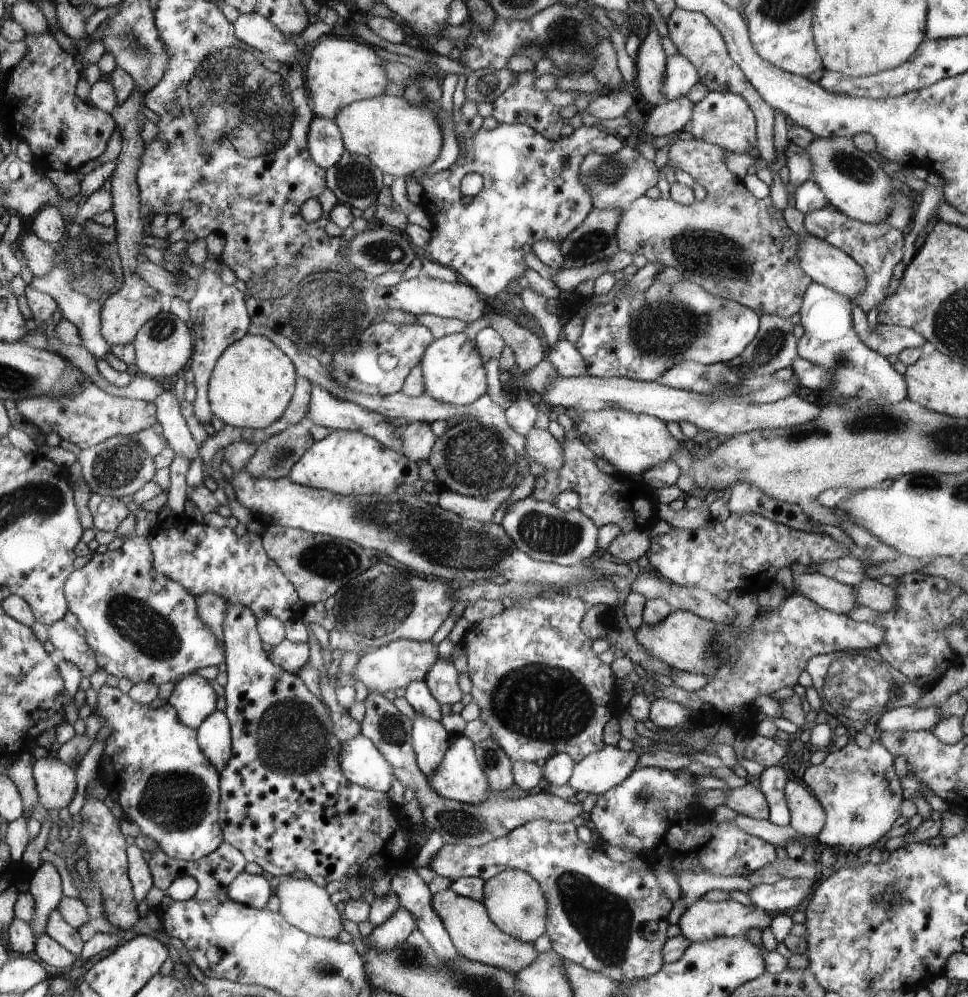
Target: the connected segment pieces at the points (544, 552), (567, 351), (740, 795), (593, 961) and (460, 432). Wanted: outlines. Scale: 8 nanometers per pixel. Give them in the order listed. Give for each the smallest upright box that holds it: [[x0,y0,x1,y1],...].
[[499,496,599,566],[546,338,590,377],[720,783,769,819],[429,819,672,981],[427,421,517,497]]

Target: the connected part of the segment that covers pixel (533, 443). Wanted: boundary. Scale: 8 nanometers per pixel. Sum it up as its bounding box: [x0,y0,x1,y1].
[526,429,563,469]

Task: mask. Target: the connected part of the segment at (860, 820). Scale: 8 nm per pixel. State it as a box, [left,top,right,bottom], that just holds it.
[802,742,905,858]

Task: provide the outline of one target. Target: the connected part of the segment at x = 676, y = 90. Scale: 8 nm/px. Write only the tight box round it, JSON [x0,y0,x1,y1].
[661,53,699,101]

